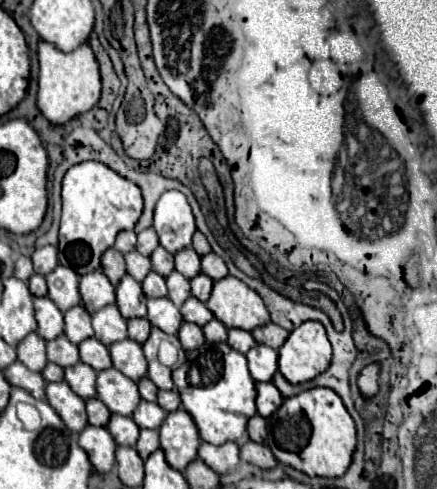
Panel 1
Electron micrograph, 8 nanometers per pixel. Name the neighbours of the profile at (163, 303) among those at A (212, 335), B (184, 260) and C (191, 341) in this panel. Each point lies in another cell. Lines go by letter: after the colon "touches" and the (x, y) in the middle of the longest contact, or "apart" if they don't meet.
A: apart
B: apart
C: touches (179, 328)

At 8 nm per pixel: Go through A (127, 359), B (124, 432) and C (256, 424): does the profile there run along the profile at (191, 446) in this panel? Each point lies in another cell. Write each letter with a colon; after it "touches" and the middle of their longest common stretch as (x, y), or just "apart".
A: apart
B: apart
C: apart

